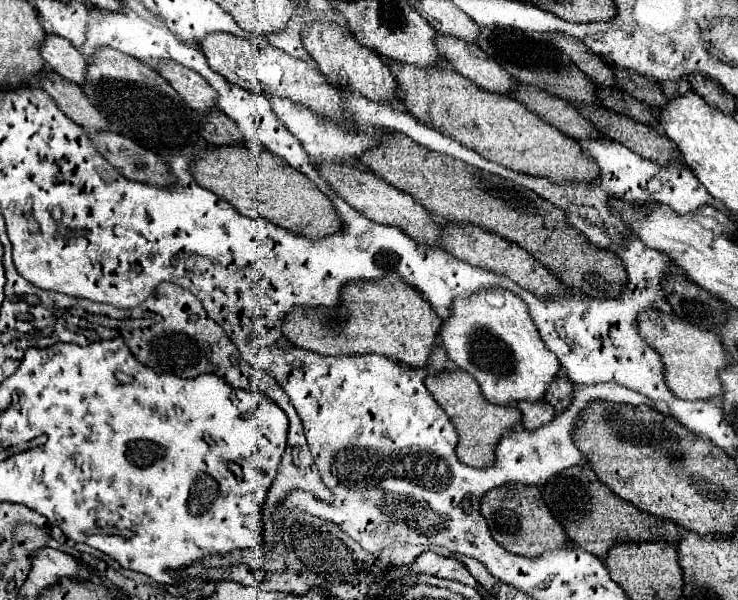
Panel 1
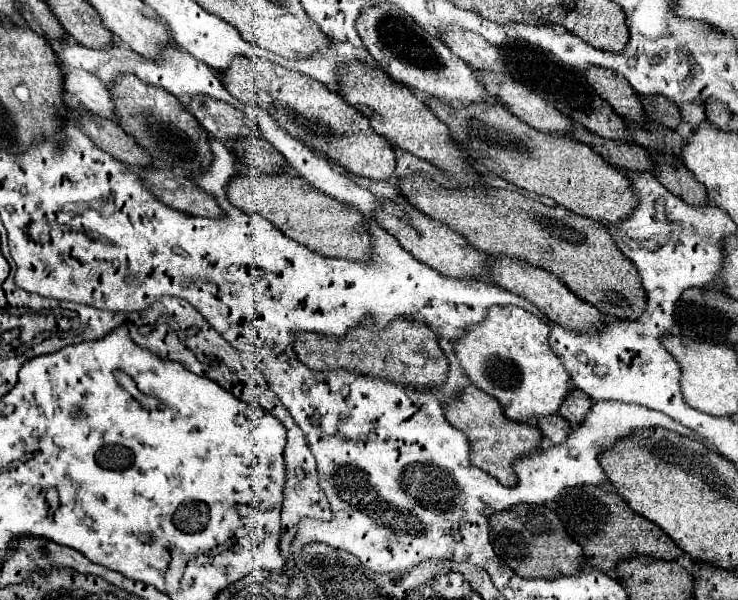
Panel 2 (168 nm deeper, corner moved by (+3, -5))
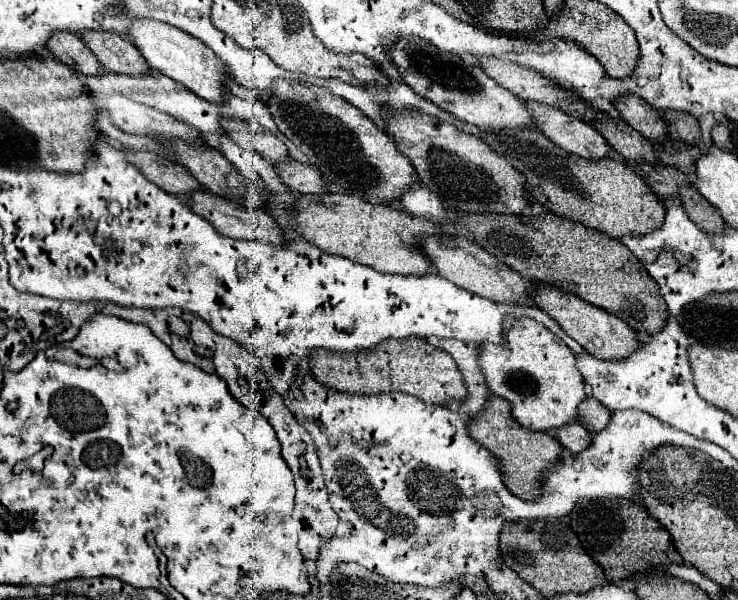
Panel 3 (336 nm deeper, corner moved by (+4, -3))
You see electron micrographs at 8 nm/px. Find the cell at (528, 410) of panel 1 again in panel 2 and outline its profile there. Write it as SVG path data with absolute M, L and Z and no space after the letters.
M547 415L547 417L537 419L537 429L549 441L561 443L569 433L569 423L561 415Z

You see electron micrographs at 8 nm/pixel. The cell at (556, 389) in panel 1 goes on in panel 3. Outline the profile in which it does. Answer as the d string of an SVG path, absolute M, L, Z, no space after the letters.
M588 397L586 401L582 401L582 407L578 407L578 409L580 409L578 423L582 427L586 427L590 433L598 433L610 423L612 411L606 409L602 403L598 403L598 399L594 399L594 397Z

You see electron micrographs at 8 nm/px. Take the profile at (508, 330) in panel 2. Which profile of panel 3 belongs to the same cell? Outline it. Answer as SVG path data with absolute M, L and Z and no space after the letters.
M510 317L504 325L504 343L484 343L478 355L488 389L512 403L514 419L530 431L556 431L578 419L578 405L588 397L570 347L546 327L528 317Z

